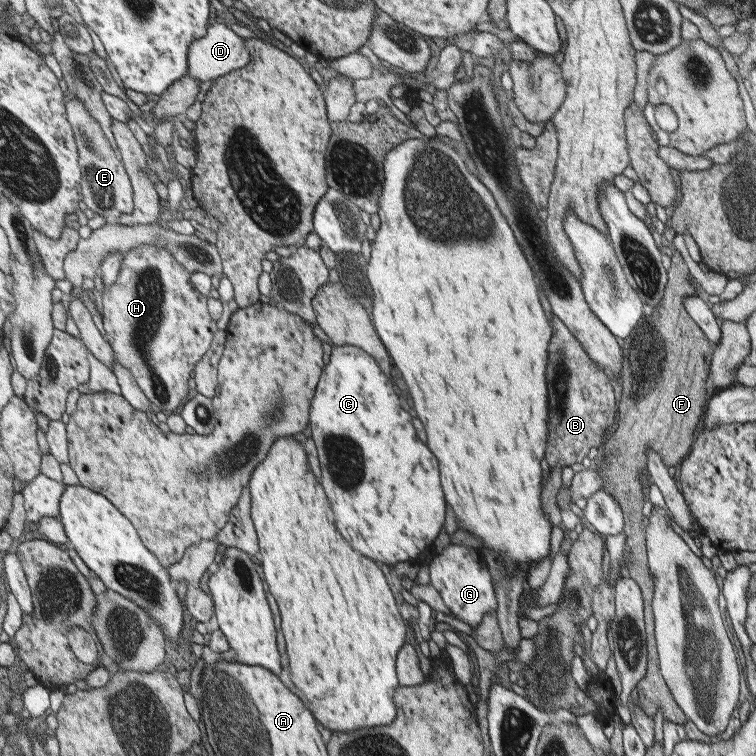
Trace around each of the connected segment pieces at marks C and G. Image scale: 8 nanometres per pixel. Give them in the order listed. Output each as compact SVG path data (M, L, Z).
M347 343L331 346L329 362L320 374L309 410L309 430L320 466L318 479L325 482L325 490L329 490L329 498L333 498L333 510L337 510L337 526L341 526L341 534L357 546L357 552L388 566L405 562L407 556L415 558L423 552L437 538L445 516L437 460L415 436L411 416L403 414L393 384L379 370L372 356Z
M450 543L439 553L433 553L429 568L430 585L440 594L444 605L455 618L475 627L485 613L496 610L496 597L491 574L478 551Z

